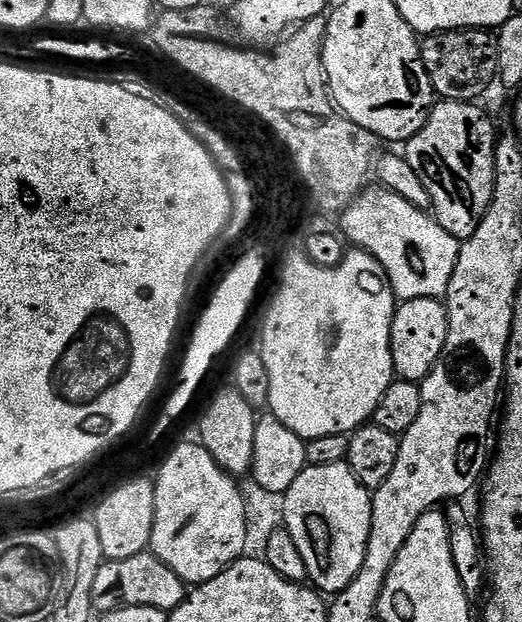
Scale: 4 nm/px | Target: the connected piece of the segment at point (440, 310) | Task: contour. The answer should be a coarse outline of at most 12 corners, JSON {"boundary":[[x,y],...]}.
{"boundary":[[441,299],[395,307],[394,375],[421,382],[442,359],[450,315]]}

